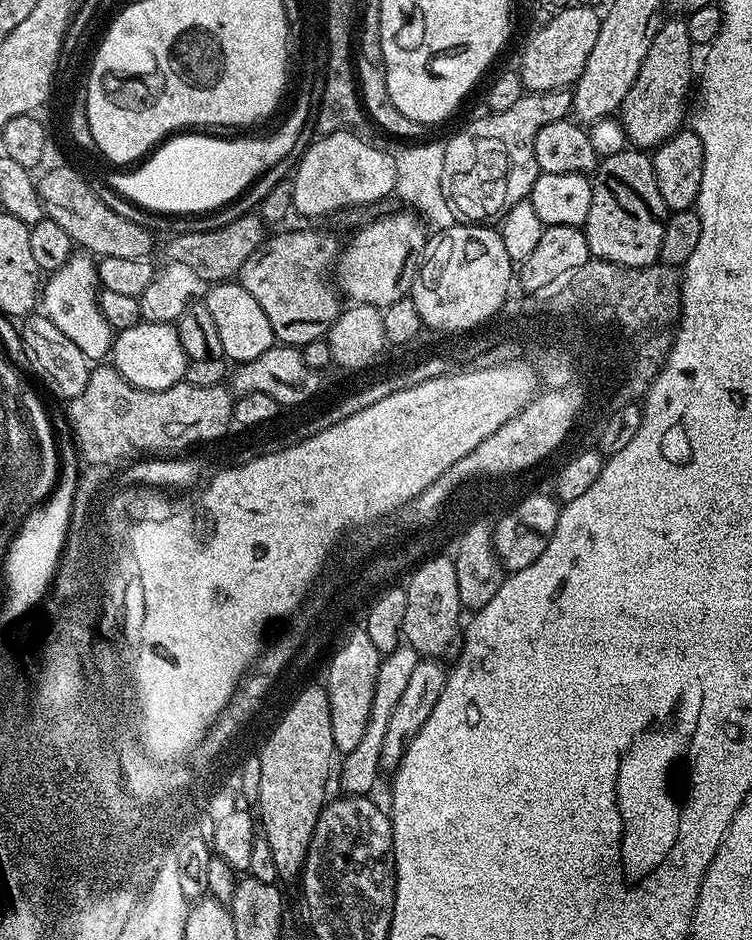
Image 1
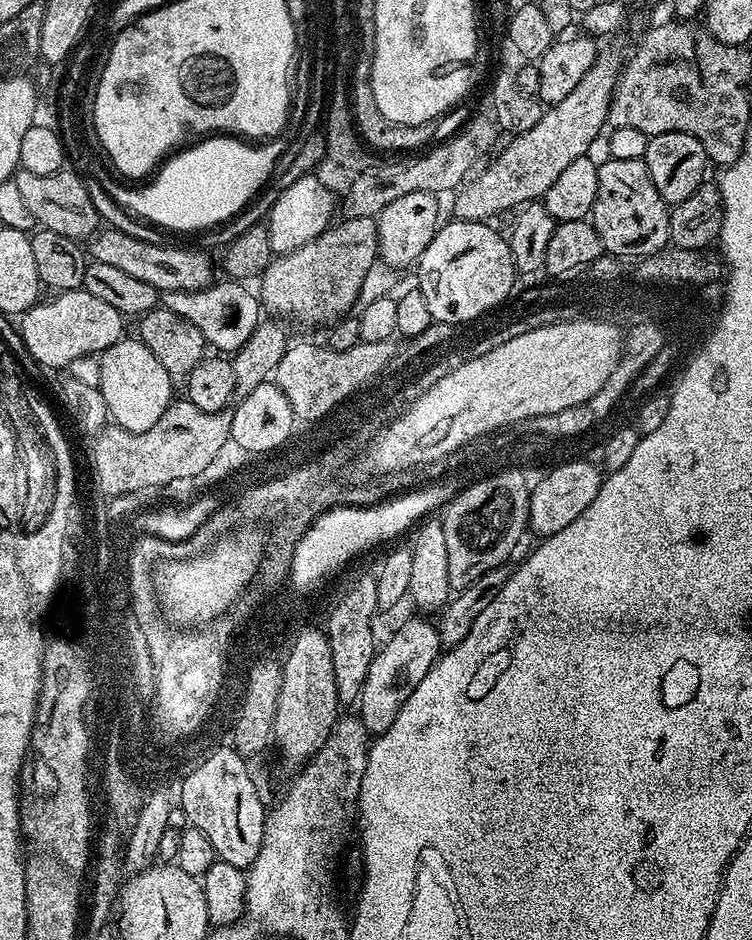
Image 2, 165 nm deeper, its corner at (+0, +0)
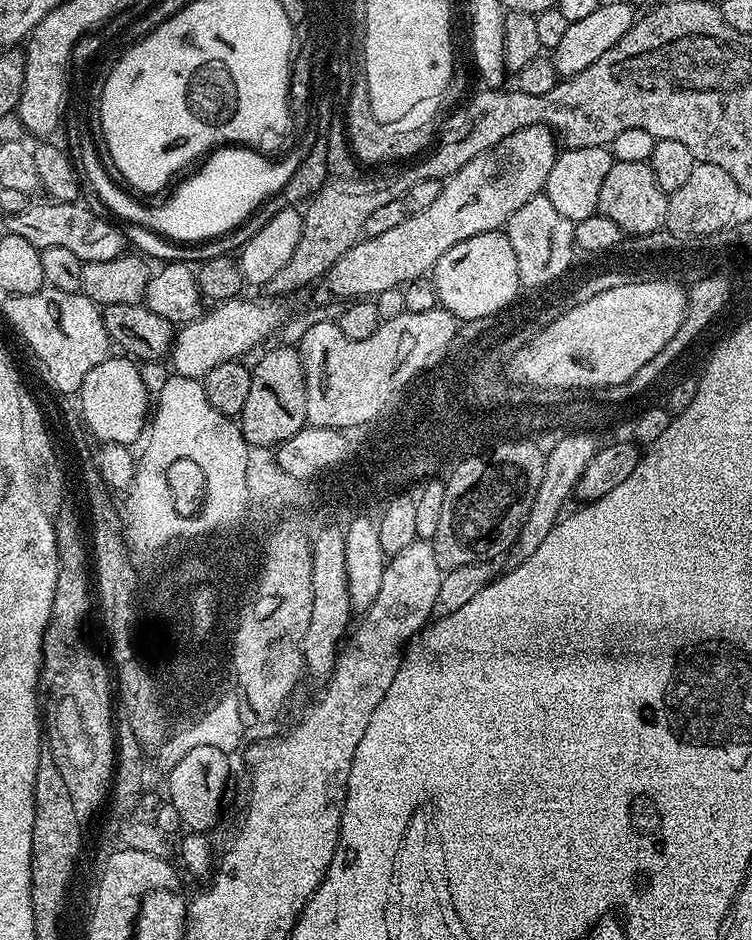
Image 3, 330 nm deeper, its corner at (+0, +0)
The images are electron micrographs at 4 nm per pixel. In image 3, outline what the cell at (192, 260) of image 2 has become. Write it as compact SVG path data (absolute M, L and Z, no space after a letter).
M45 199L45 204L30 202L26 210L18 210L18 214L8 216L6 226L8 232L18 234L18 238L26 238L30 246L49 248L62 246L66 250L78 254L85 264L90 262L110 262L110 258L125 255L126 241L119 223L111 224L107 215L90 210L87 203L70 200Z

